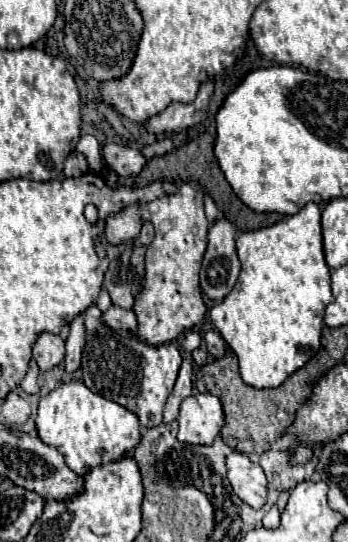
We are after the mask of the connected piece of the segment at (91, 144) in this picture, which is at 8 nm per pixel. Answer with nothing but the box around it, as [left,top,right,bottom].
[77,135,101,173]

